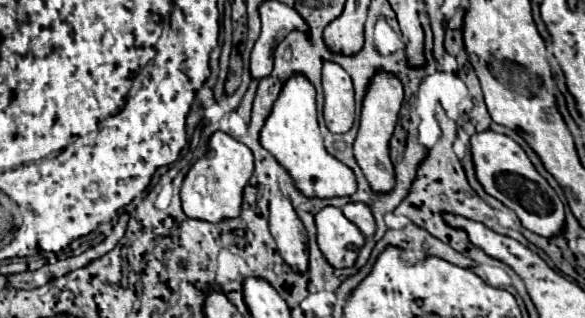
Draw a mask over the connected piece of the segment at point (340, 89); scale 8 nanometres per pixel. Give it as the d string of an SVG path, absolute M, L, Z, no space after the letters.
M323 60L323 92L325 92L325 124L331 132L343 134L353 126L355 100L349 74L335 62Z

